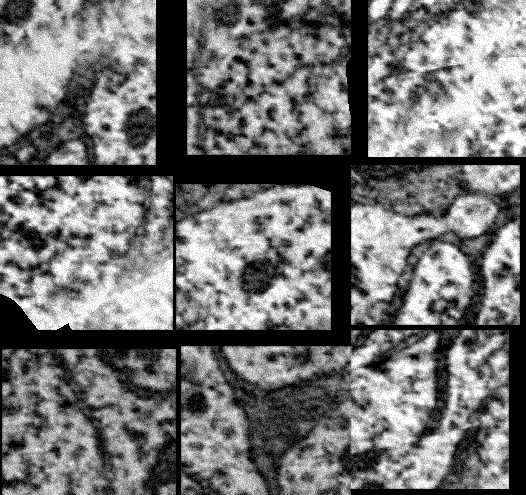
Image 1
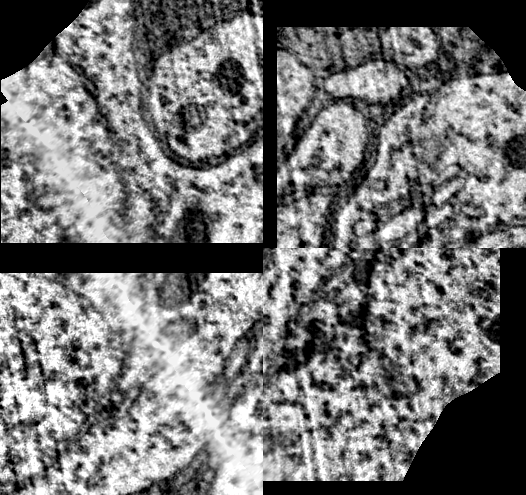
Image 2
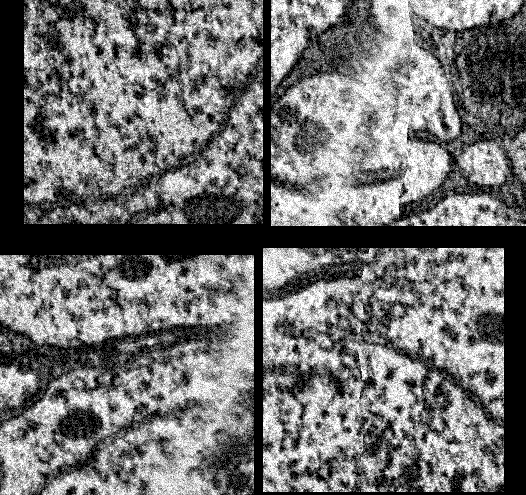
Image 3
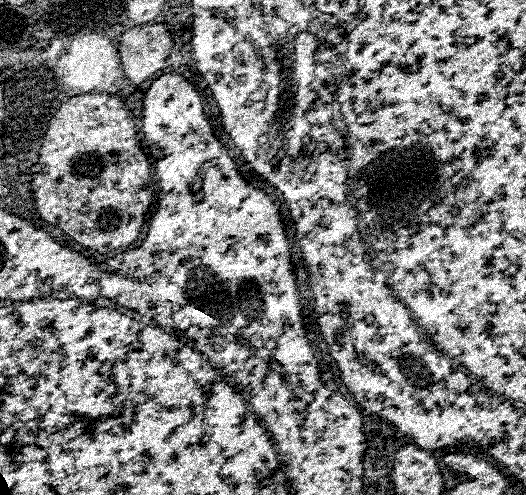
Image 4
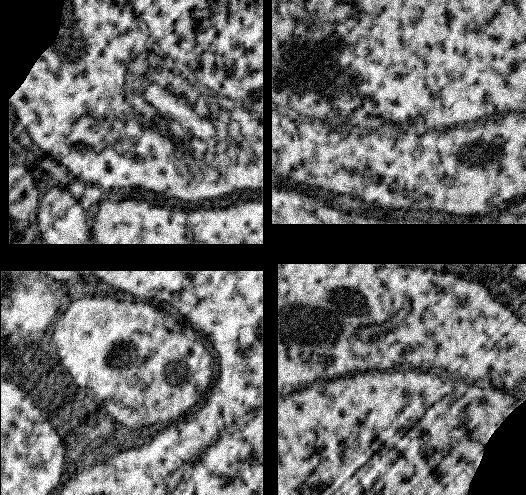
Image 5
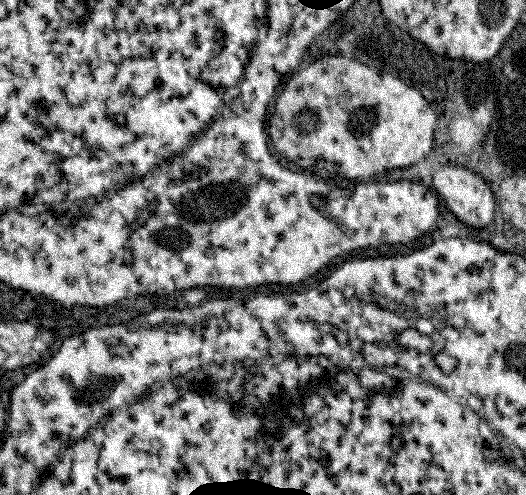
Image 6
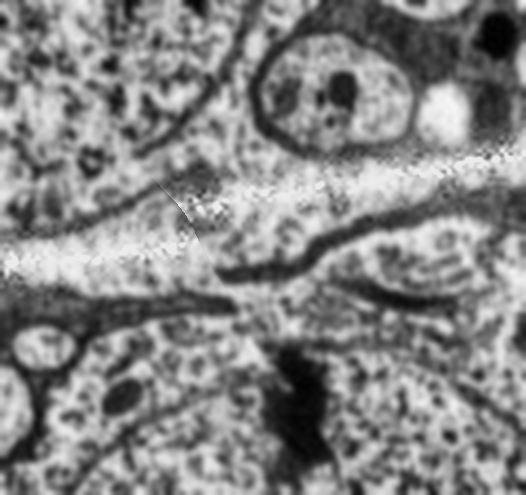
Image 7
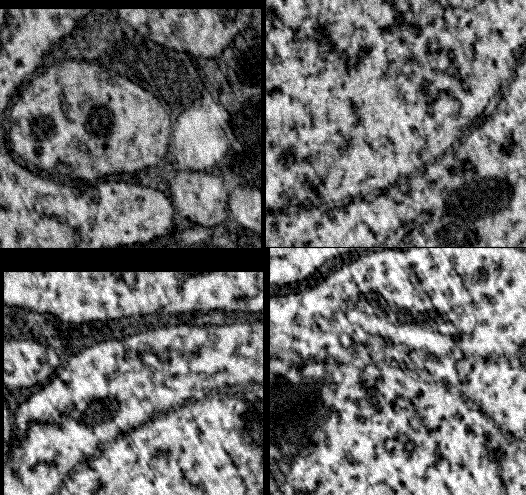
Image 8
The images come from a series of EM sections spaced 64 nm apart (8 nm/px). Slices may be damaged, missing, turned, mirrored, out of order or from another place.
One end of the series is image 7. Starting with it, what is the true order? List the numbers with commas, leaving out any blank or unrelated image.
7, 4, 8, 5, 6, 2, 1, 3

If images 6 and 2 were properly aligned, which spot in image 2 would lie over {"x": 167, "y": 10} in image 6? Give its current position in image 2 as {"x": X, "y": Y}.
{"x": 35, "y": 160}

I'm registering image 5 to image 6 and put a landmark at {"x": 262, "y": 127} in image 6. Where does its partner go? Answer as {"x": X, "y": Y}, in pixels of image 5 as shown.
{"x": 220, "y": 383}

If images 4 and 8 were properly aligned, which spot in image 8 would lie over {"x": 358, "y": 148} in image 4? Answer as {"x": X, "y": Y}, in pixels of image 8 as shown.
{"x": 334, "y": 375}

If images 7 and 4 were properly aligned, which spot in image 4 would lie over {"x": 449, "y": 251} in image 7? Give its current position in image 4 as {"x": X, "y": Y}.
{"x": 228, "y": 52}

